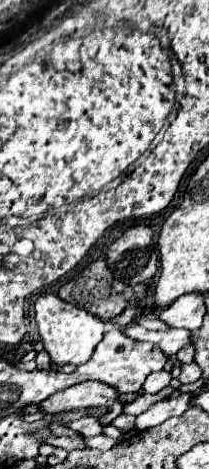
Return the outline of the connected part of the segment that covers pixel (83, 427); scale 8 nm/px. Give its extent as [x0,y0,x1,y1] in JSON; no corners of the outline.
[67,417,105,437]

